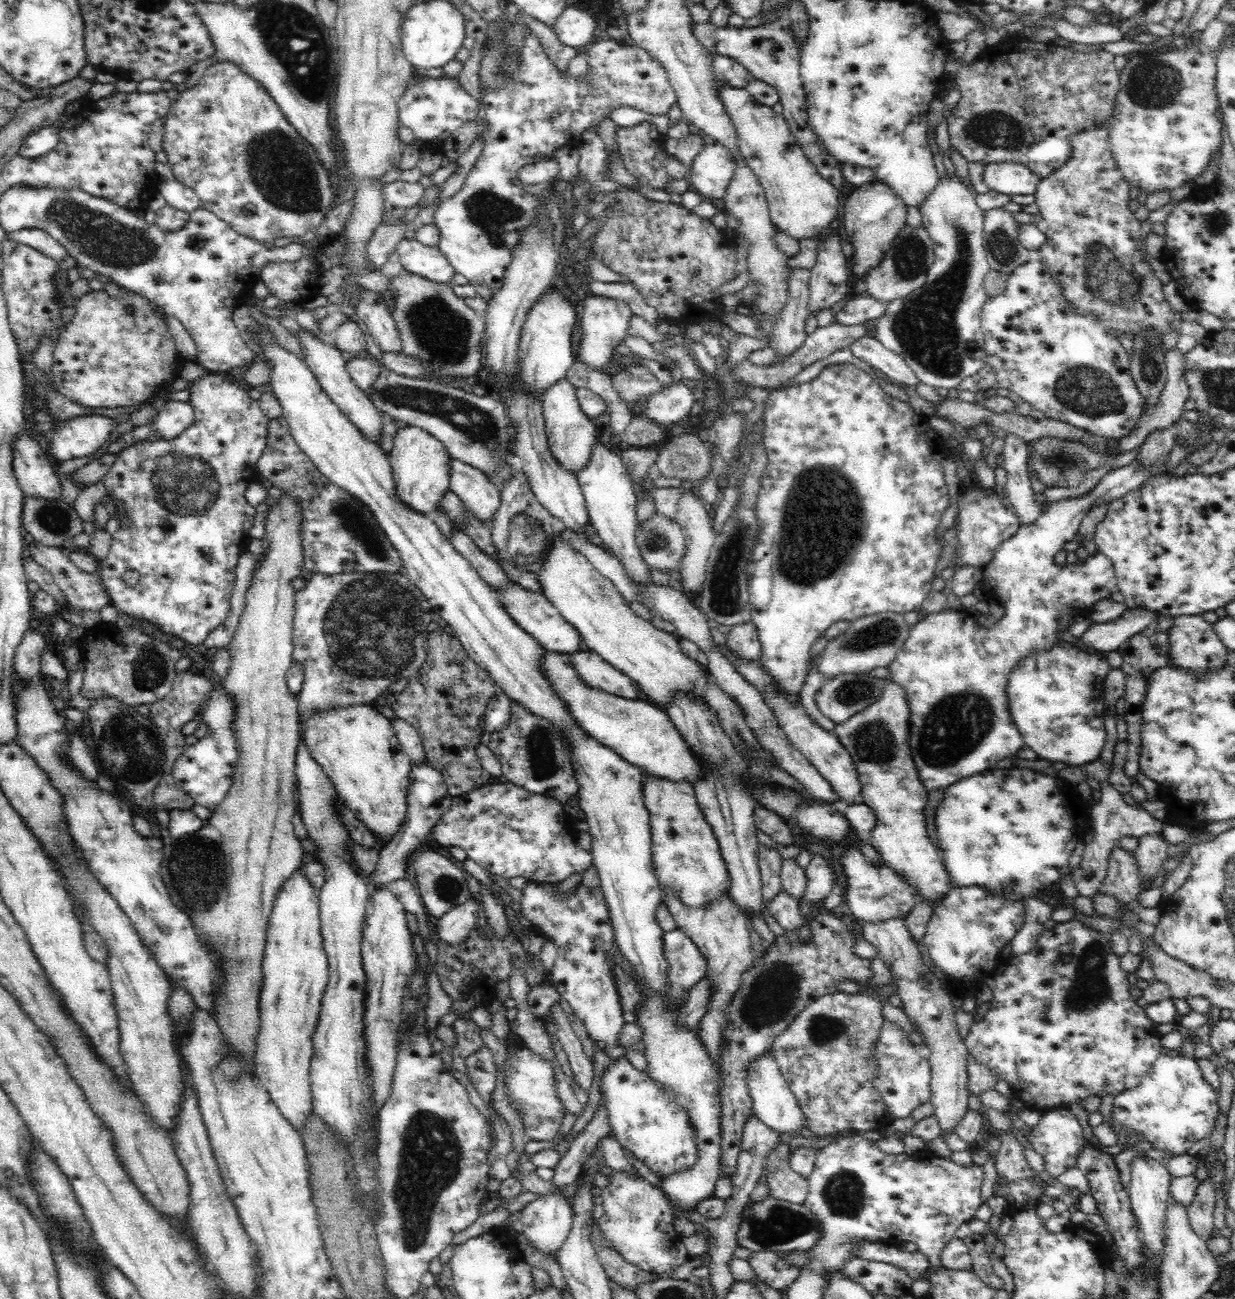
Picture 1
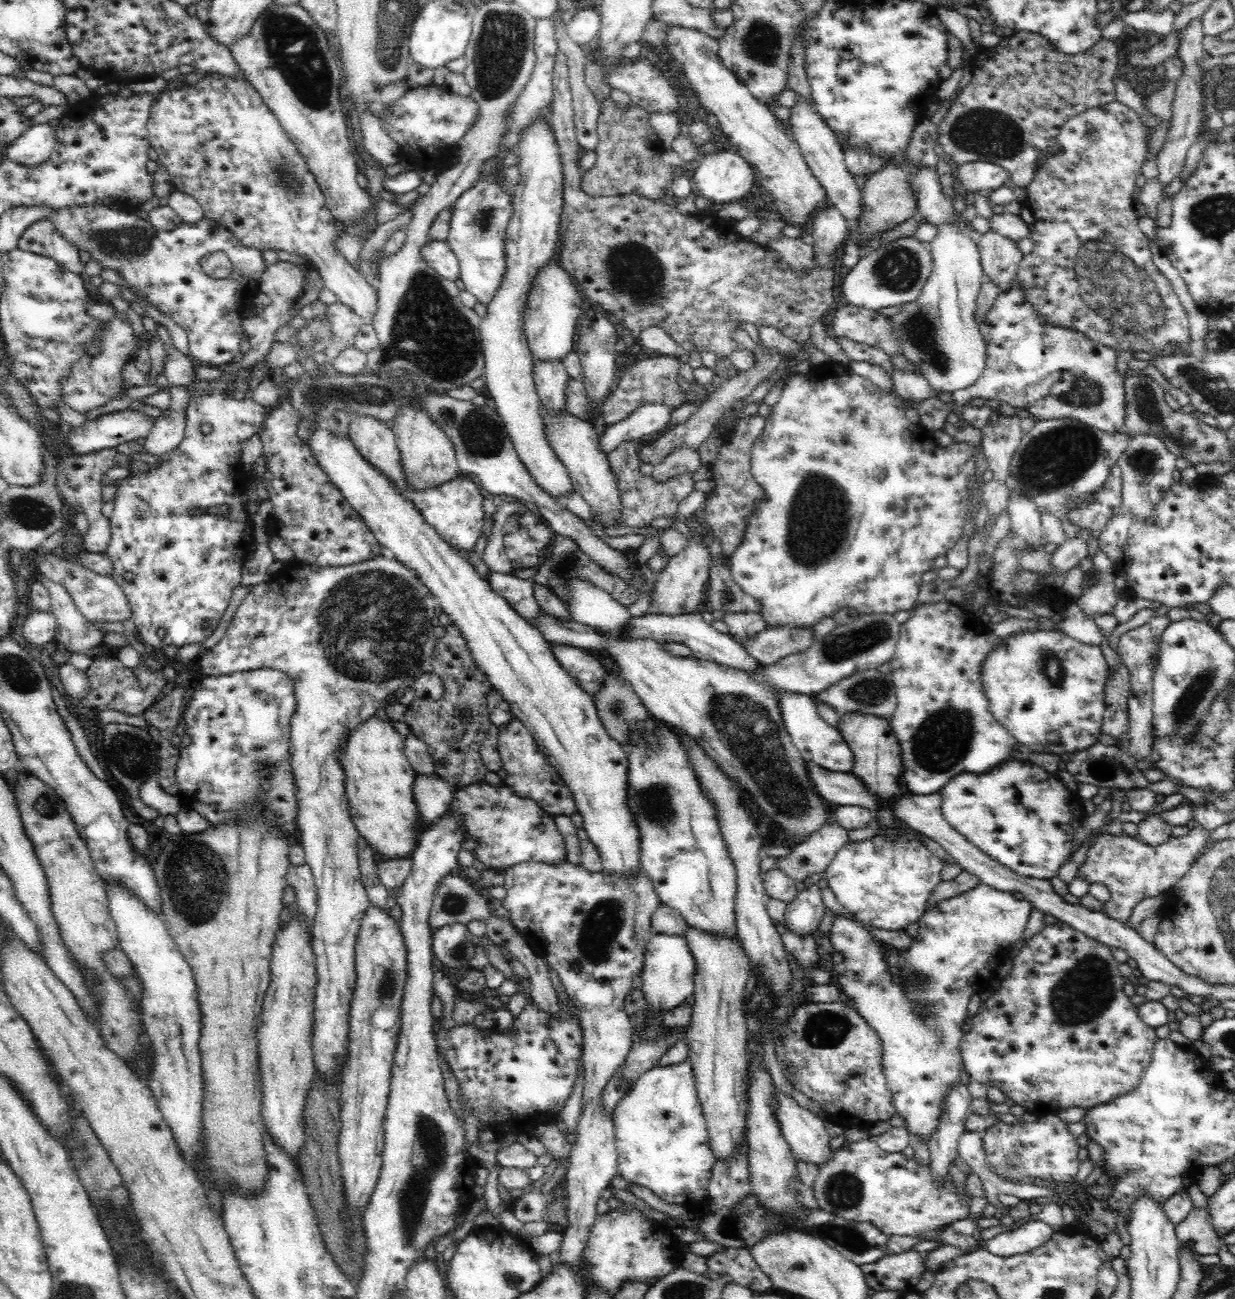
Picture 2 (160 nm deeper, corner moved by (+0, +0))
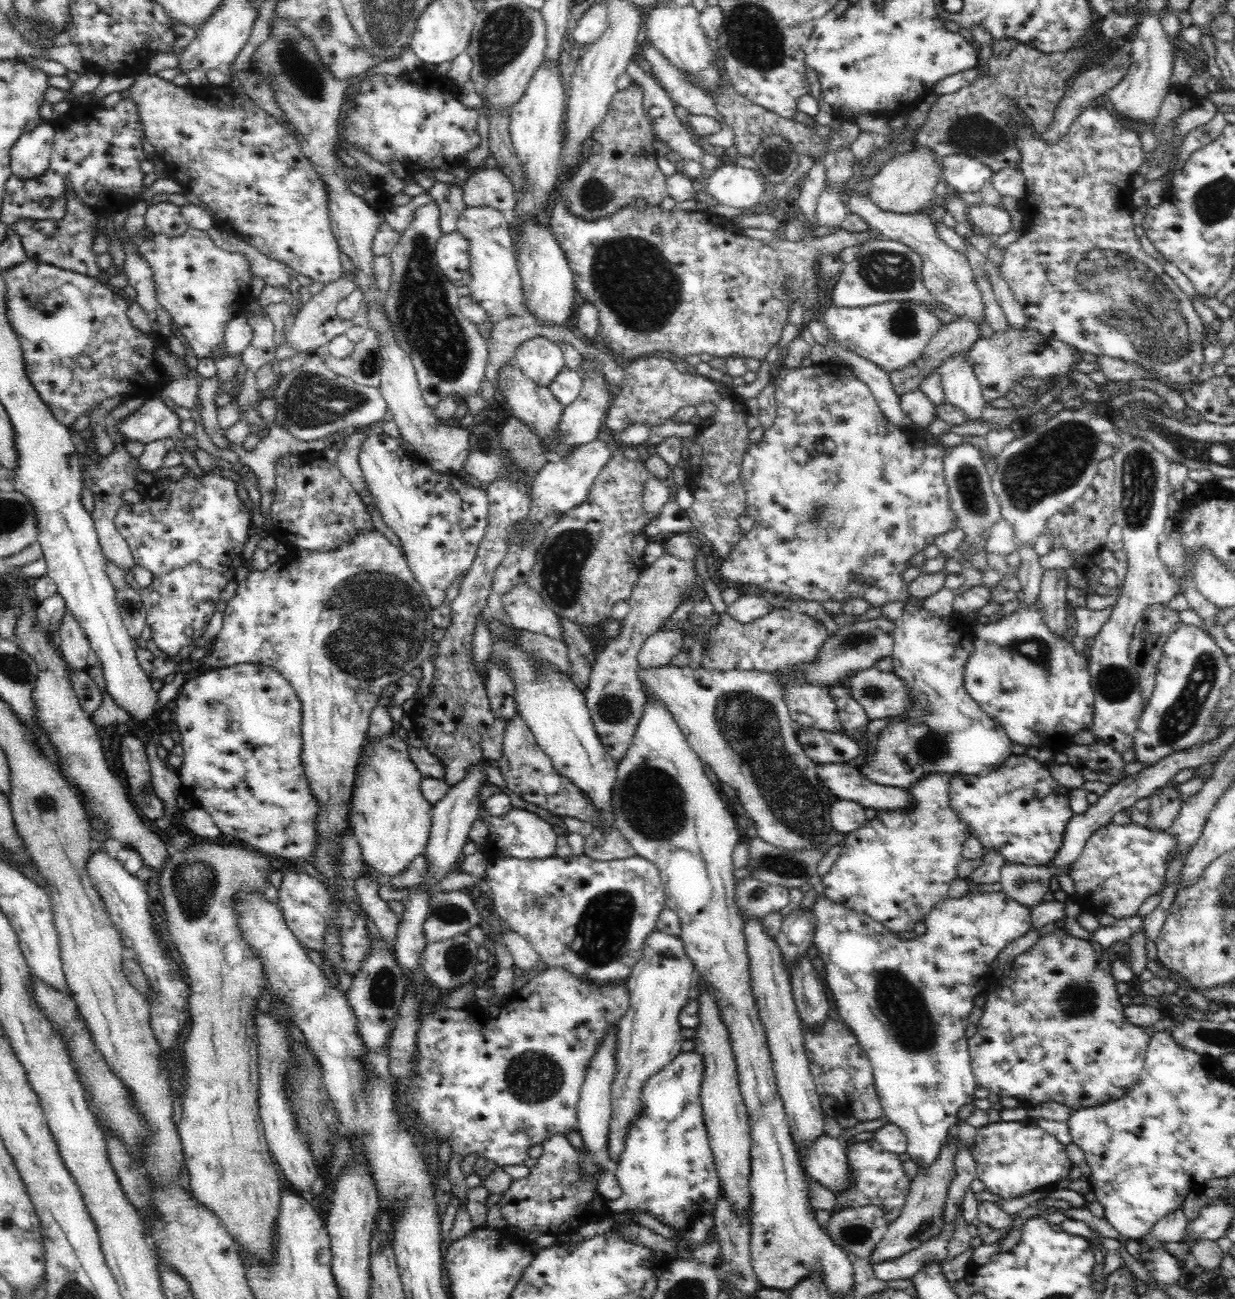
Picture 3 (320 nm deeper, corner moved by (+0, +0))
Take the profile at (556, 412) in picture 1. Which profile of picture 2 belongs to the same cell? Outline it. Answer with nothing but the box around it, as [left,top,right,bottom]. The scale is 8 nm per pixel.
[532,360,569,410]

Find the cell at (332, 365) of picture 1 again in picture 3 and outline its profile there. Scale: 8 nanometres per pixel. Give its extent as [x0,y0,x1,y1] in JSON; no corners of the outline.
[359,432,489,610]

